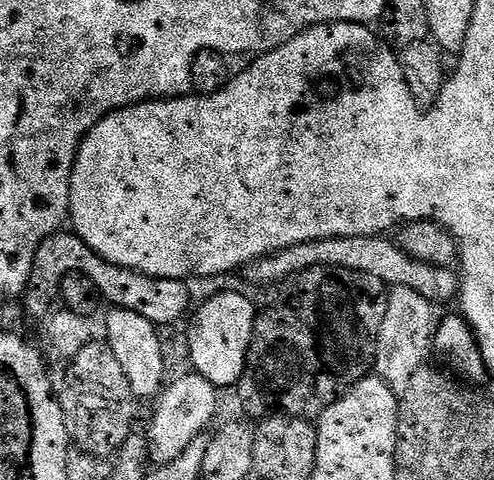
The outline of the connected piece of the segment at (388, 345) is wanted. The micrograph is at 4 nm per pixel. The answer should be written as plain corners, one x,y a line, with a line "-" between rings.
396,286
390,293
386,295
387,311
381,324
374,369
378,377
384,378
391,389
401,396
409,388
416,371
428,365
427,357
432,357
437,317
431,311
434,310
433,303
413,292
413,288

